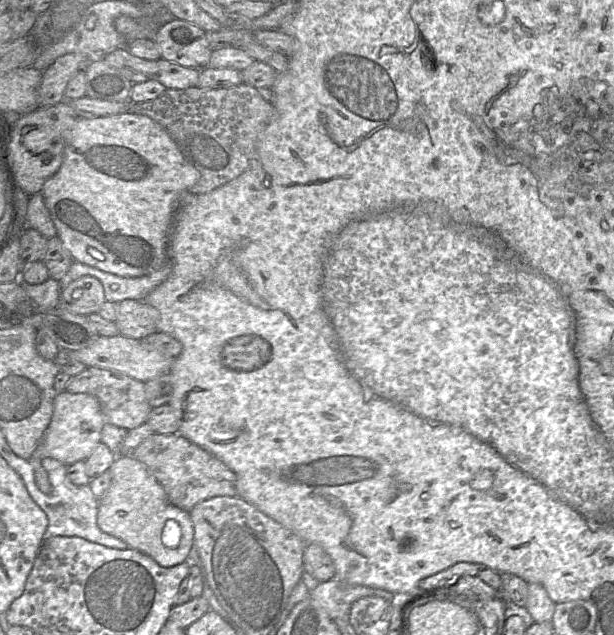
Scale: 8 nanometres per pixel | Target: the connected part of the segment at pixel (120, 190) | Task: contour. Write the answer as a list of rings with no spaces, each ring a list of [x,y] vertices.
[[[135,112],[78,118],[68,130],[62,164],[41,190],[57,236],[73,261],[121,277],[150,275],[166,262],[166,238],[171,206],[190,192],[199,179],[197,169],[184,157],[166,130],[150,117]]]

